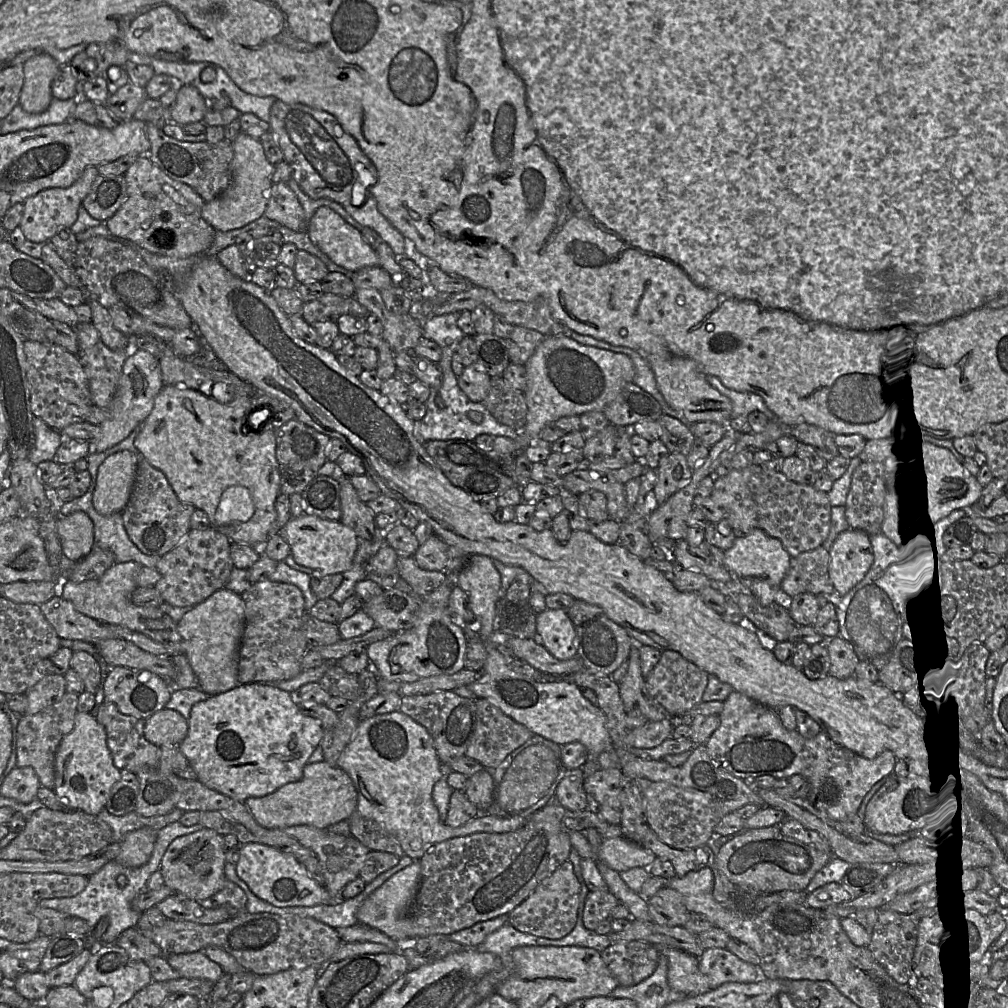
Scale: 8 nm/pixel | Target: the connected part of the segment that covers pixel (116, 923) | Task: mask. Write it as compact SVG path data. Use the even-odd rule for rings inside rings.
M179 821L171 823L158 831L157 840L150 860L143 866L137 868L126 867L112 860L105 864L100 870L88 877L87 886L79 894L73 897L49 898L40 900L38 906L55 909L70 917L78 917L87 922L94 929L102 917L109 920L109 926L101 937L103 944L115 943L117 938L128 928L136 927L141 912L135 911L131 904L135 897L148 891L147 880L152 873L159 870L161 859L170 843L177 837L187 835L203 829L200 823L186 827ZM119 875L126 877L126 885L119 887L116 879Z

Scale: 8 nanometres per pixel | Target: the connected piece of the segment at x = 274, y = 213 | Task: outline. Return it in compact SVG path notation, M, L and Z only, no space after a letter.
M285 182L272 185L264 217L295 232L307 230L309 222L296 194Z

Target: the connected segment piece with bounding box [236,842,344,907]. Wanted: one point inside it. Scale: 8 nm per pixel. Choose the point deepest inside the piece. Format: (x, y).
(278, 878)

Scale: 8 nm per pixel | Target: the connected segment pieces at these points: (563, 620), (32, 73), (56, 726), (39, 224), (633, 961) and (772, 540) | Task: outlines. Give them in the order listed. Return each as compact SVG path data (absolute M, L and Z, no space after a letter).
M546 609L537 614L537 639L557 659L578 655L573 622L564 609Z
M39 52L24 63L24 84L19 104L28 113L48 109L53 99L51 85L59 71L59 64L44 52Z
M66 692L58 702L36 714L19 715L16 727L16 766L31 766L35 770L41 786L45 788L54 788L55 754L62 738L74 728L78 695Z
M87 167L82 175L67 188L47 188L24 201L24 210L19 224L26 240L46 243L63 229L69 229L77 220L78 210L92 182L99 175L96 167Z
M640 940L616 942L601 952L601 958L619 986L634 986L655 971L659 949Z
M753 529L737 537L732 547L724 552L723 566L747 587L762 605L772 604L792 560L792 555L782 540L761 529Z

